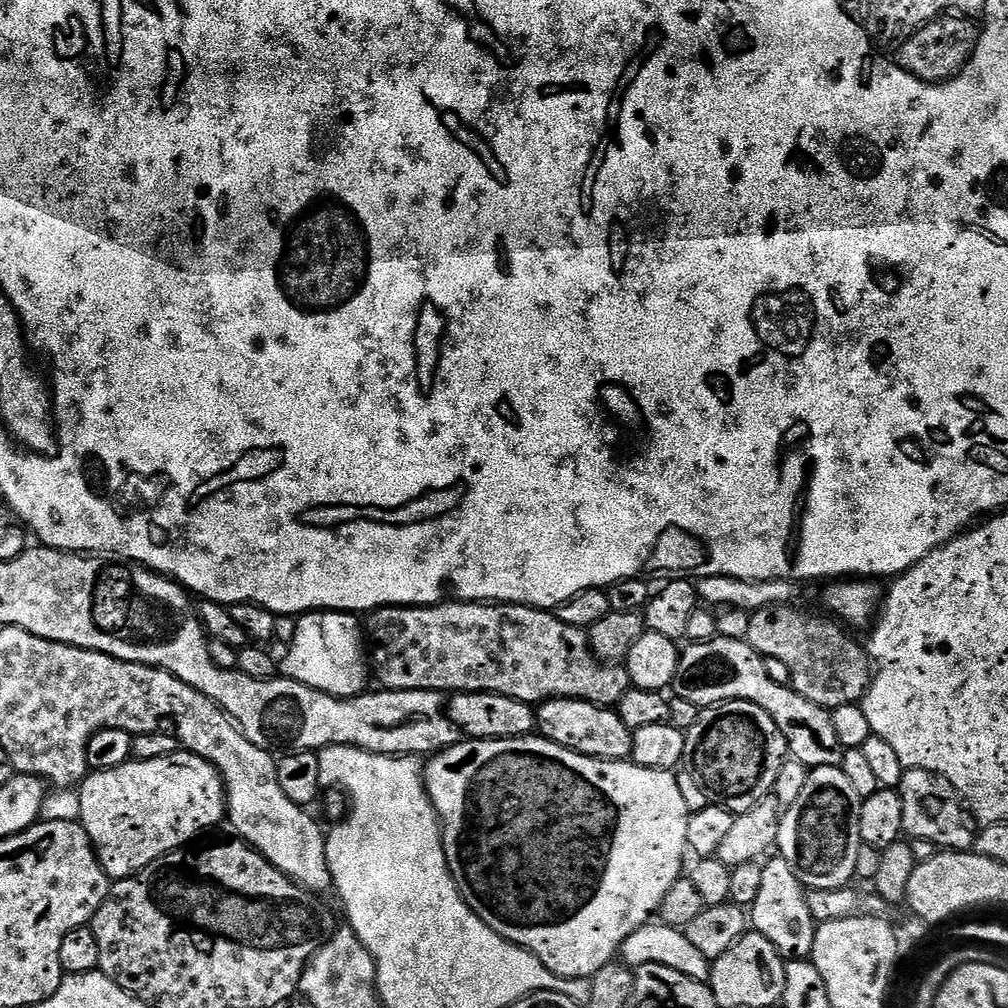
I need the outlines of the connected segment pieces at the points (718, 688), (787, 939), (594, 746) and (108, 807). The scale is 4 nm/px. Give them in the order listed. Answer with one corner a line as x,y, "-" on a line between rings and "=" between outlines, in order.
717,634
713,640
689,643
687,647
685,652
683,649
679,653
676,673
670,685
672,696
682,698
701,710
725,704
728,700
754,702
754,706
762,706
762,710
774,718
774,726
778,726
791,759
802,762
809,770
841,763
842,749
838,736
834,734
831,711
802,698
788,684
772,682
763,670
765,657
754,651
747,639
731,640
=
773,858
762,867
762,886
750,909
750,924
762,933
774,946
774,950
785,961
806,960
812,955
814,938
818,927
810,914
806,889
790,866
782,859
=
545,700
535,709
536,732
543,739
554,742
558,746
568,748
571,752
577,752
583,756
593,756
596,760
623,760
632,750
633,729
628,728
620,716
608,706
591,704
585,700
=
177,750
170,756
162,758
150,758
149,760
129,759
128,763
120,764
116,768
101,768
99,770
89,771
88,775
80,781
78,785
80,794
80,819
83,835
90,845
97,863
104,869
105,876
113,881
124,880
127,876
132,876
135,872
140,872
149,864
158,858
162,858
166,853
173,852
176,848
185,847
203,834
207,828
212,828
215,824
224,824
226,820
226,797
224,794
224,782
220,779
220,773
212,765
208,764
201,756
194,755
193,752

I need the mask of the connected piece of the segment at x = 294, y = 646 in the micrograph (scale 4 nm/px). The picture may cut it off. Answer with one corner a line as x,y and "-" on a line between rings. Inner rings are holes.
327,610
303,613
295,621
293,630
294,638
288,642
288,650
280,660
283,677
340,699
361,695
367,689
366,678
370,676
370,670
365,647
362,648
362,622
355,613

